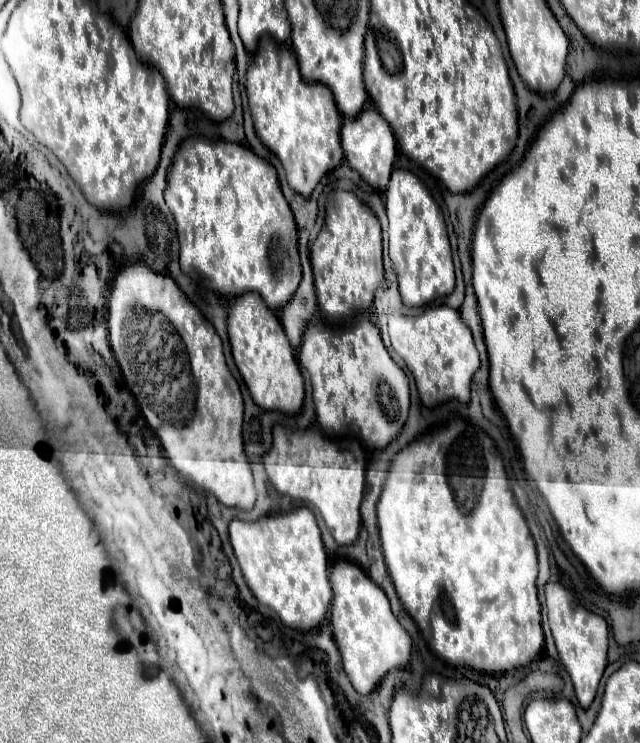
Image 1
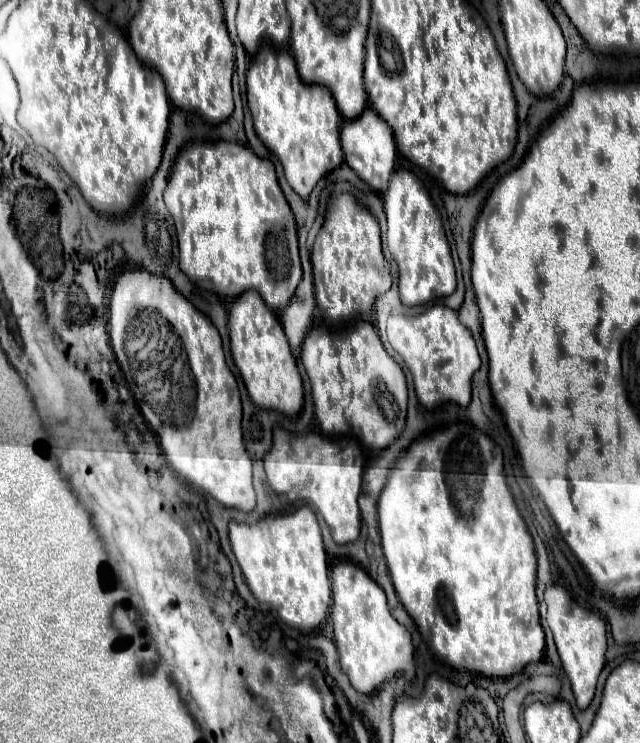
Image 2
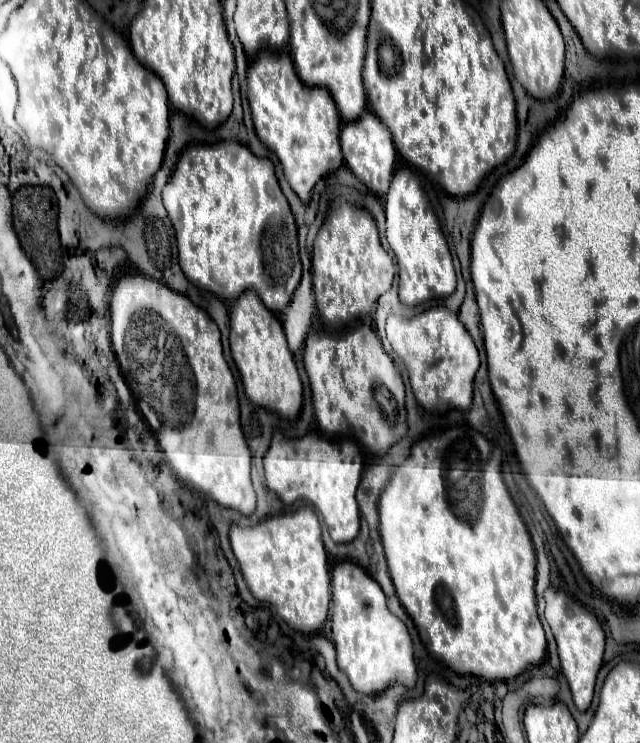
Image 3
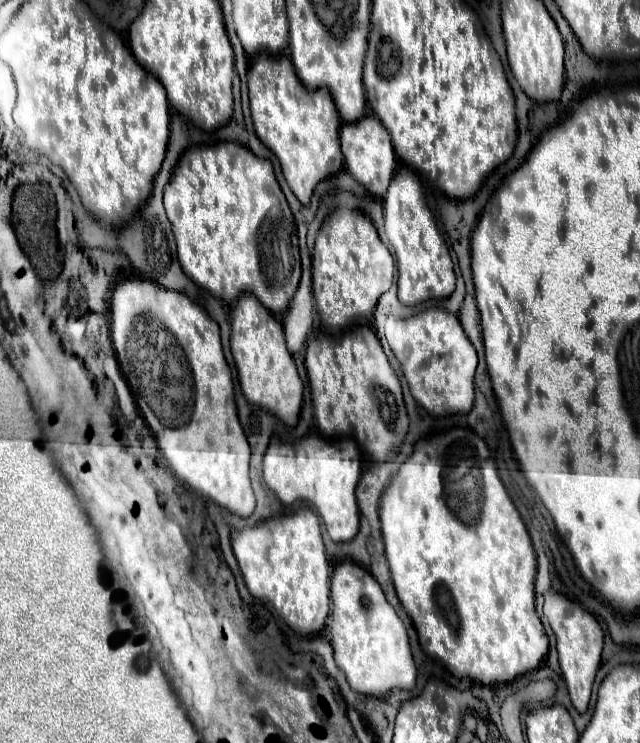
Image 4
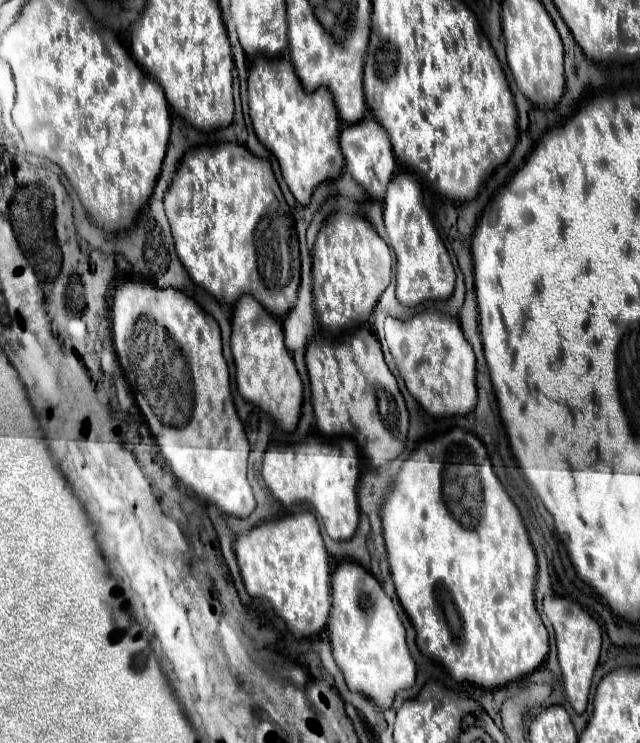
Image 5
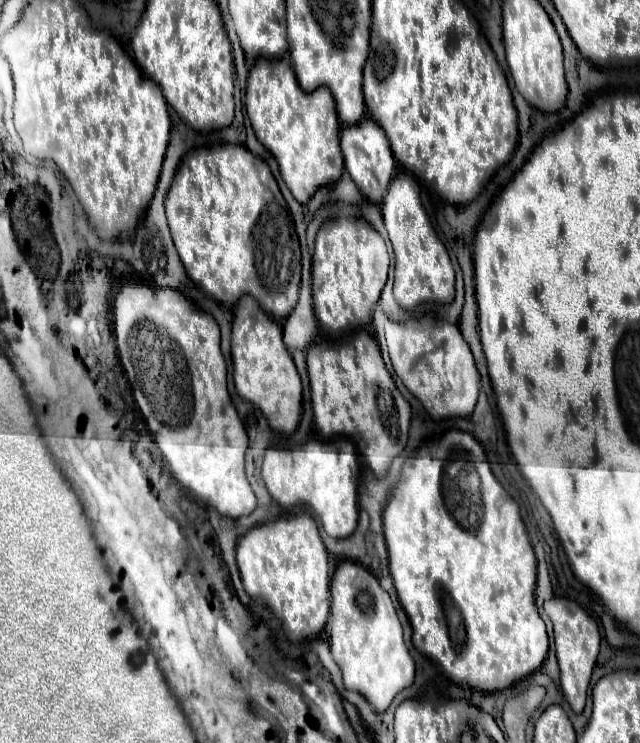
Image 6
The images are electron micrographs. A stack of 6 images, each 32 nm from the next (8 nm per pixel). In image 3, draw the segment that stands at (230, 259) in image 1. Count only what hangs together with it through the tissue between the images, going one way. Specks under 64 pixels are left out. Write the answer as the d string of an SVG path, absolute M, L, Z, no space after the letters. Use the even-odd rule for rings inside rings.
M218 142L212 146L188 146L180 154L174 174L164 188L164 206L174 226L180 268L188 276L188 280L226 300L234 300L242 292L254 290L260 296L260 300L264 300L264 306L272 312L282 312L290 304L302 274L296 224L288 208L288 200L284 200L284 194L278 186L274 166L268 158L254 156L246 146L238 142ZM266 228L280 228L282 230L280 236L286 236L286 242L280 238L280 248L278 248L280 254L276 252L264 254L262 236ZM290 234L294 234L294 240L288 238ZM290 246L294 246L292 252Z

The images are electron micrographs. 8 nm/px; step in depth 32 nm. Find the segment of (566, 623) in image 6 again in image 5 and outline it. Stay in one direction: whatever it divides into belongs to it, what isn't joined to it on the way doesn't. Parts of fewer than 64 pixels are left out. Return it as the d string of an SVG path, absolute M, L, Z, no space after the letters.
M560 596L544 598L544 612L554 626L558 662L560 662L560 670L562 670L562 686L564 686L566 698L572 704L572 708L578 714L582 714L586 710L594 668L598 664L598 656L600 656L600 648L602 648L602 630L600 630L598 622L586 610L582 610L578 604L572 604Z

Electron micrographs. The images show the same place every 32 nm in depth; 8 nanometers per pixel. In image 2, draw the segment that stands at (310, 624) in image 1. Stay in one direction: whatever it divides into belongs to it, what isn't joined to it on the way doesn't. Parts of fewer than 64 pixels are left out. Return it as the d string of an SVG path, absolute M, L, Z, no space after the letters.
M308 506L250 526L230 522L230 542L256 600L274 606L288 626L302 632L312 632L326 620L332 600L328 564L316 514Z

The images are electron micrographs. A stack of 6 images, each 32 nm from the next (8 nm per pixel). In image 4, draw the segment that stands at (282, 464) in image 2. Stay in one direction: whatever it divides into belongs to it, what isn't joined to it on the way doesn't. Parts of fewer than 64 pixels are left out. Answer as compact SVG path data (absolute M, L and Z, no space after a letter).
M304 440L298 446L270 446L264 454L264 482L280 498L282 504L296 500L310 502L326 524L326 530L334 542L352 540L358 532L358 504L356 484L360 478L360 450L354 440L344 440L344 450L328 444L326 440Z

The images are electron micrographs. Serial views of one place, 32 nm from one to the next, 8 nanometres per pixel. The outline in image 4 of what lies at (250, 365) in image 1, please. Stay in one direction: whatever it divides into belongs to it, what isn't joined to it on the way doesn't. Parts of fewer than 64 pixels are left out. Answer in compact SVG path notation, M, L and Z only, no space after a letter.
M244 294L232 310L230 346L238 370L238 382L244 398L282 420L286 426L296 426L302 408L302 380L298 376L292 354L284 342L282 324L258 302L256 296Z

